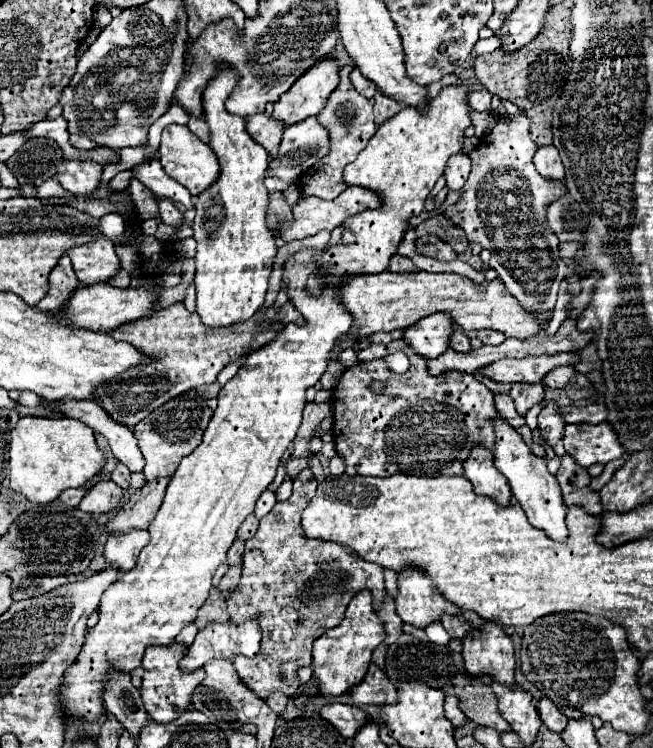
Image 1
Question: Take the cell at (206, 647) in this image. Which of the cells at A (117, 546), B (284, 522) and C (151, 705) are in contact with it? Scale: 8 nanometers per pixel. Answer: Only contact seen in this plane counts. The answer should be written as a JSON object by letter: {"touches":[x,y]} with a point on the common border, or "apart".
{"A":"apart","B":{"touches":[259,643]},"C":{"touches":[183,670]}}

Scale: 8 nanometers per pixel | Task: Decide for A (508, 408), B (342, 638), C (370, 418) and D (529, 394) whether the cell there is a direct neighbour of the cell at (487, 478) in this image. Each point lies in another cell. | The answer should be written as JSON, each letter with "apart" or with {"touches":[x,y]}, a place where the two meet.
{"A":"apart","B":"apart","C":{"touches":[469,454]},"D":"apart"}

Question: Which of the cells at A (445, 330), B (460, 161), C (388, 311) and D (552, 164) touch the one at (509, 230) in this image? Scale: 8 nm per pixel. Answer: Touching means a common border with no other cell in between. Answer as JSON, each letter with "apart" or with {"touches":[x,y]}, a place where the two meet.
{"A":"apart","B":{"touches":[470,170]},"C":{"touches":[519,302]},"D":{"touches":[538,171]}}

